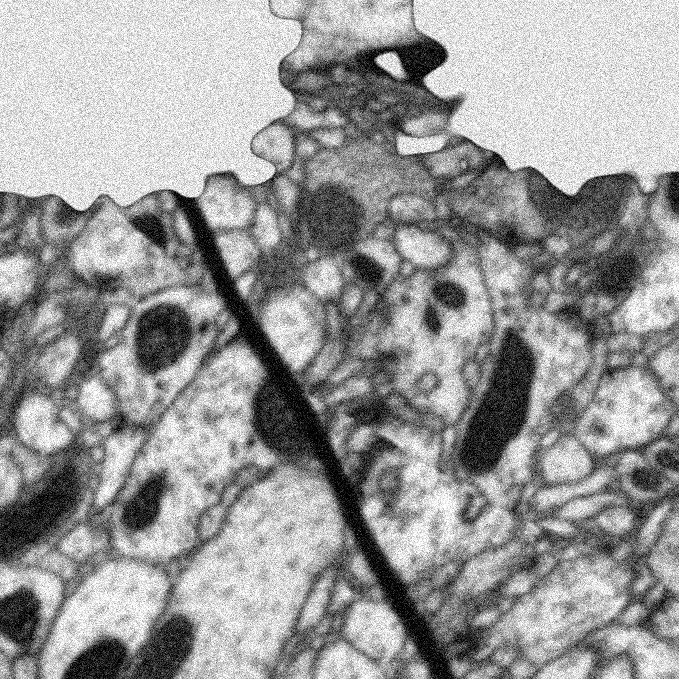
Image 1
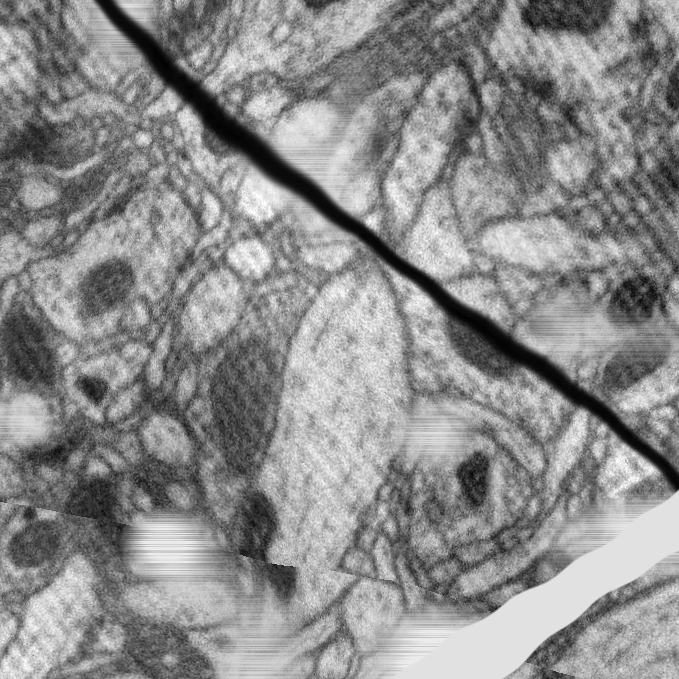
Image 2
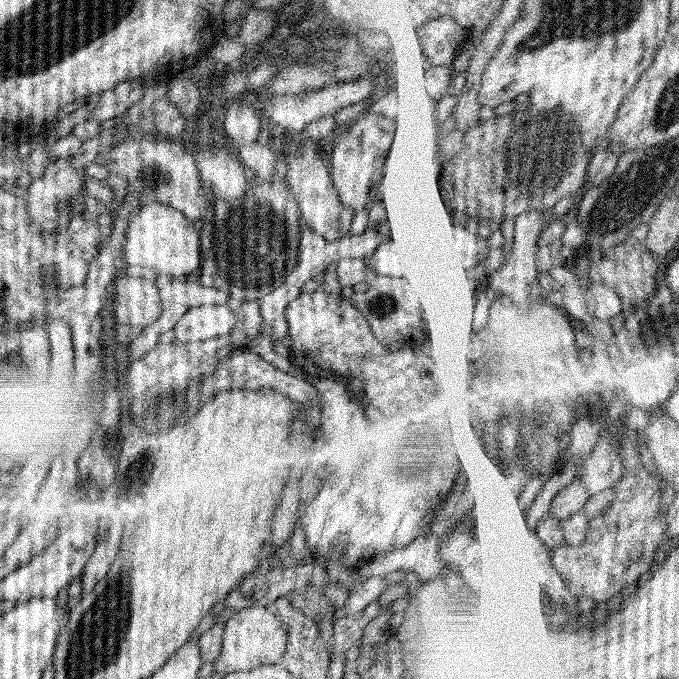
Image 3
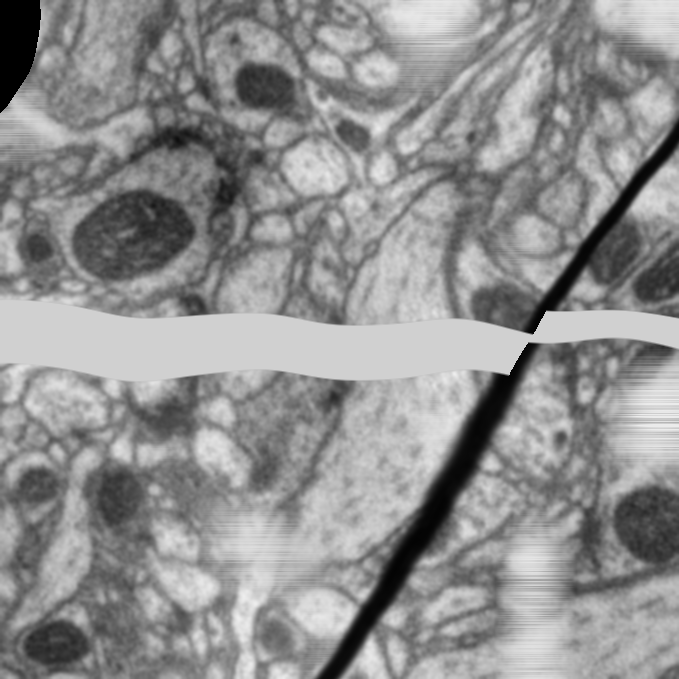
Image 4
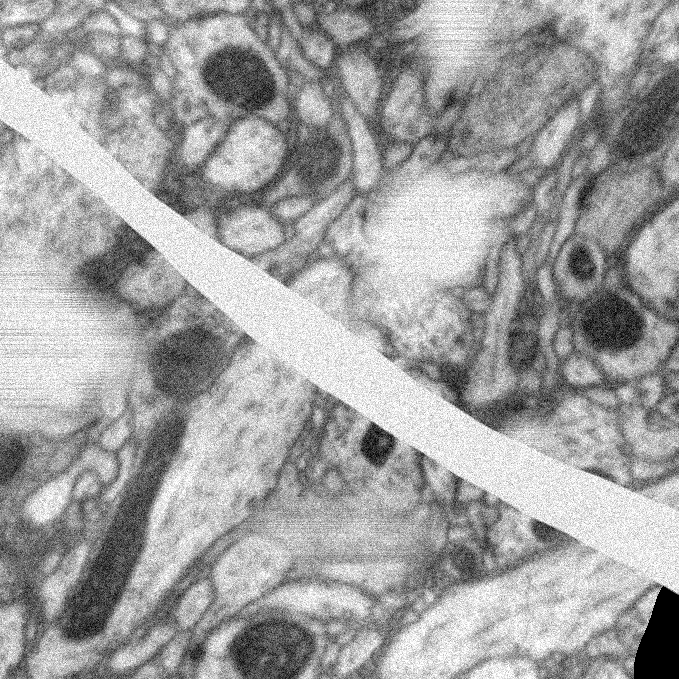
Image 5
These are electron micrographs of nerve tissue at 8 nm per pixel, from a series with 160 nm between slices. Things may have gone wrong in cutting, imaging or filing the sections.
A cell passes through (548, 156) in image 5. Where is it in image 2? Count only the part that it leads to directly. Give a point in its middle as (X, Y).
(566, 163)

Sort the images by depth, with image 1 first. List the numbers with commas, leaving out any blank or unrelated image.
1, 3, 5, 2, 4

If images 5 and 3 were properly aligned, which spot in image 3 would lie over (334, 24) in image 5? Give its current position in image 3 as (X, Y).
(254, 82)

